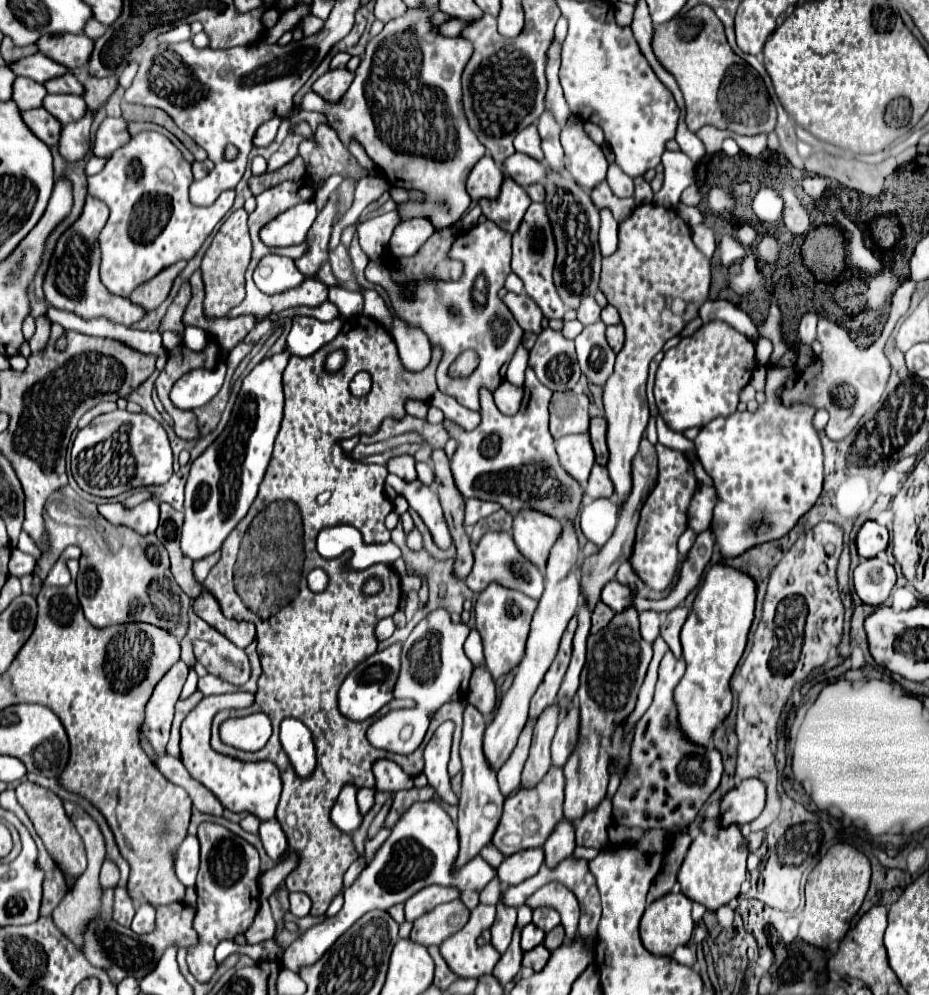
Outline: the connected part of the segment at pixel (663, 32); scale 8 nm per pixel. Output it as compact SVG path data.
M698 4L686 14L656 26L652 48L664 68L674 74L684 94L688 130L698 132L704 124L730 128L732 132L746 136L762 132L768 134L774 130L776 106L768 98L764 80L738 54L732 52L724 34L724 24L710 6Z

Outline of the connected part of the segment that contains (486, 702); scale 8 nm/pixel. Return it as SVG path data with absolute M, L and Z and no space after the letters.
M484 666L474 668L472 682L470 682L470 692L468 692L468 702L476 704L476 708L484 716L492 714L496 704L498 704L498 700L496 700L496 684L494 684L490 672Z

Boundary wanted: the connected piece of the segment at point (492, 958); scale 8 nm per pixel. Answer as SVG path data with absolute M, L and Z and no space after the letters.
M456 932L440 944L442 958L460 978L480 978L492 974L500 960L500 952L492 946L478 946L470 932Z

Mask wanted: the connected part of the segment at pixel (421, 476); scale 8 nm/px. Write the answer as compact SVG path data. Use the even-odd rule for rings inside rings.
M416 462L416 472L418 472L418 480L420 482L424 482L430 488L436 488L436 484L434 484L434 468L430 464Z

